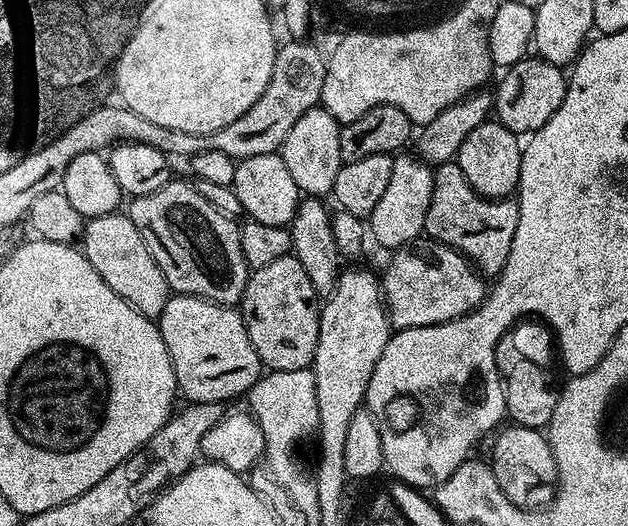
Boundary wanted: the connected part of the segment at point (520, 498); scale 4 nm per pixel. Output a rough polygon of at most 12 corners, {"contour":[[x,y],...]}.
{"contour":[[506,425],[488,462],[517,507],[545,508],[556,457],[537,427]]}

